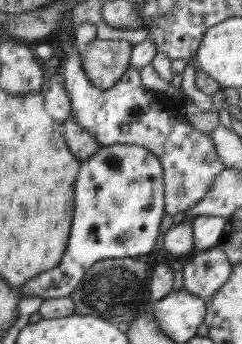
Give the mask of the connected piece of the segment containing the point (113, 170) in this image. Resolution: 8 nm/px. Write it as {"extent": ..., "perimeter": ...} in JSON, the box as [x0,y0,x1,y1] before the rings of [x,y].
{"extent":[22,144,165,300],"perimeter":[[[113,144],[100,146],[99,151],[91,156],[79,167],[75,188],[74,228],[70,228],[69,244],[66,248],[66,260],[62,260],[62,268],[48,270],[46,274],[38,276],[36,280],[26,280],[26,288],[22,288],[23,297],[39,297],[44,300],[58,299],[72,296],[74,289],[82,284],[88,270],[105,259],[134,259],[140,255],[149,255],[156,244],[158,228],[164,218],[165,201],[165,169],[160,158],[154,156],[148,148],[143,146],[130,146],[126,144]]]}

